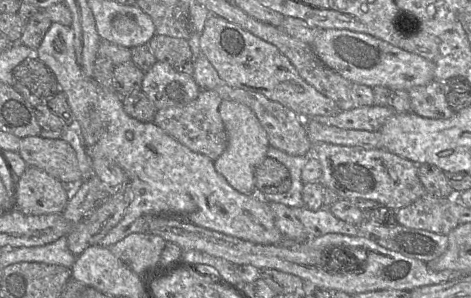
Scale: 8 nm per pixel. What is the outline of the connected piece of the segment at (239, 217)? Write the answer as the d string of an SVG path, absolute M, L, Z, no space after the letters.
M52 23L37 50L37 58L54 73L59 92L65 93L90 159L115 163L131 181L133 199L122 220L106 234L100 246L108 248L130 234L147 233L148 221L158 216L179 216L202 228L256 244L276 245L283 241L268 202L257 192L244 195L235 190L215 170L209 157L190 150L154 122L143 123L130 117L116 91L105 90L83 73L76 60L71 26Z

